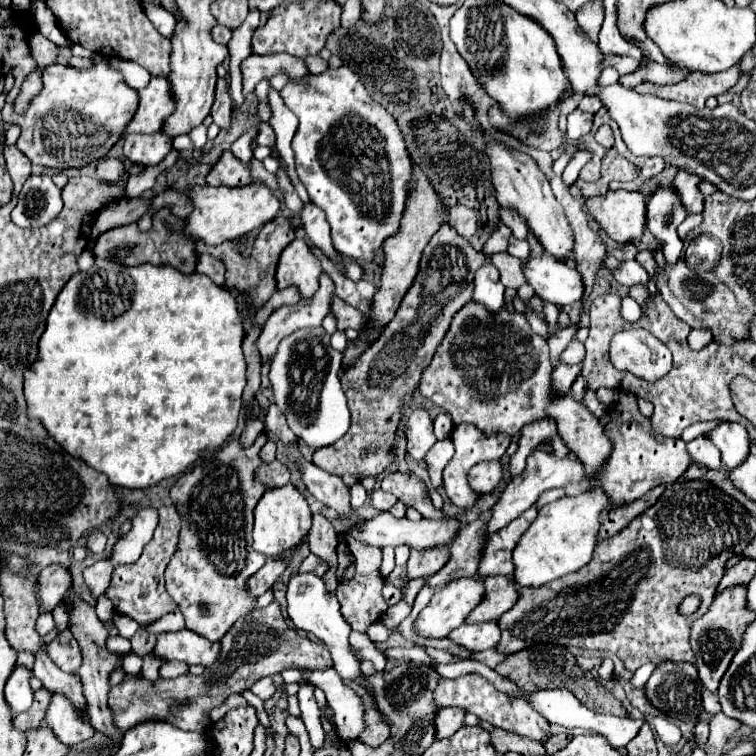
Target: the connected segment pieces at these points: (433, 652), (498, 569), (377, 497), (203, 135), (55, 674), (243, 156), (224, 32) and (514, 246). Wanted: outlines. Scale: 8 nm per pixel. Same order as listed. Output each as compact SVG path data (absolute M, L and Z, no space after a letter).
M426 647L424 649L429 656L433 657L439 663L451 663L451 662L463 660L458 656L453 656L448 652L437 650L432 647Z
M537 505L529 507L525 513L521 513L515 521L511 521L507 527L503 527L497 533L491 533L487 539L487 547L483 551L483 559L479 561L479 575L509 575L513 571L511 563L511 551L517 545L519 537L527 531L527 527L537 517Z
M375 489L375 491L371 493L371 505L373 505L377 511L389 511L395 503L397 503L397 499L395 499L395 495L391 495L391 493L385 493L385 491L381 491L381 489Z
M199 125L199 127L192 129L188 135L195 148L201 151L203 145L207 142L207 128L203 125Z
M39 649L35 653L33 675L43 683L43 687L49 693L67 697L69 703L75 707L75 711L81 715L81 719L85 723L89 723L89 719L87 719L87 699L83 695L83 685L81 685L81 679L79 679L77 673L61 671L59 667L55 667L55 663L51 663L45 649Z
M249 129L245 135L241 135L235 143L233 143L233 147L231 147L231 151L233 151L233 155L239 159L239 161L243 161L245 165L249 165L249 161L251 161L251 157L253 157L253 151L251 151L251 139L257 135L257 131L255 129Z
M215 25L215 27L211 27L211 37L213 37L213 41L227 45L229 39L231 39L231 29L227 29L223 25Z
M509 237L509 253L518 257L522 262L524 262L529 256L529 243L527 241L519 241L515 237Z

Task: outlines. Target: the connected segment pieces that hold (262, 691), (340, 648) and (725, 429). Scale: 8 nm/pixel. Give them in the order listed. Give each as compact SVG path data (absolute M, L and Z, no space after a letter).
M263 677L261 681L257 681L251 689L251 693L255 693L259 699L269 699L273 693L275 693L275 685L273 685L273 679L271 677Z
M299 573L299 575L291 577L289 587L287 587L287 613L299 631L313 633L321 641L327 643L331 657L333 657L333 667L337 669L341 679L349 685L355 683L355 679L361 675L361 669L359 669L359 659L349 649L351 627L339 611L339 601L337 601L335 593L329 593L325 589L325 583L321 577L313 575L313 573Z
M719 423L715 429L705 433L721 451L721 463L729 469L743 463L749 455L749 435L741 423Z

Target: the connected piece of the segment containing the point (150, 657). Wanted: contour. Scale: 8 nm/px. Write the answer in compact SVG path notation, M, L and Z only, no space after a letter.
M149 653L143 657L143 665L141 669L142 677L156 682L159 679L159 668L161 666L162 659L153 653Z

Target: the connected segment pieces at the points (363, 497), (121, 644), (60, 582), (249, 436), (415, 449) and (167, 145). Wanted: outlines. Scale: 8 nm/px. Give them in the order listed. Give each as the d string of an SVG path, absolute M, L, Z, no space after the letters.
M355 483L355 487L349 487L349 495L351 495L351 507L353 509L359 509L367 501L367 491L363 489L361 483Z
M107 637L107 649L111 653L125 655L131 651L131 643L129 643L129 639L123 639L123 637Z
M49 565L39 575L39 607L41 613L51 613L71 587L71 573L61 565Z
M251 417L251 419L245 423L245 429L243 429L243 433L241 433L241 443L243 443L245 447L251 445L261 431L263 431L263 423L261 423L259 419Z
M411 407L411 415L405 425L405 435L407 435L407 453L415 461L423 461L425 453L437 441L433 435L433 419L427 409Z
M163 133L127 135L123 139L123 155L135 165L159 165L171 149L171 139Z

